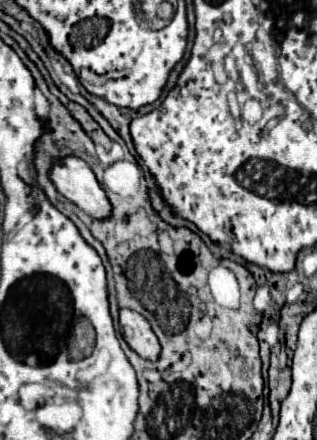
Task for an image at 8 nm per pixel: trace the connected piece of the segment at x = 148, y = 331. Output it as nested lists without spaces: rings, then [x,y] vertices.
[[[120,308],[120,330],[128,346],[146,360],[156,360],[160,354],[158,338],[154,336],[148,320],[128,308]]]

